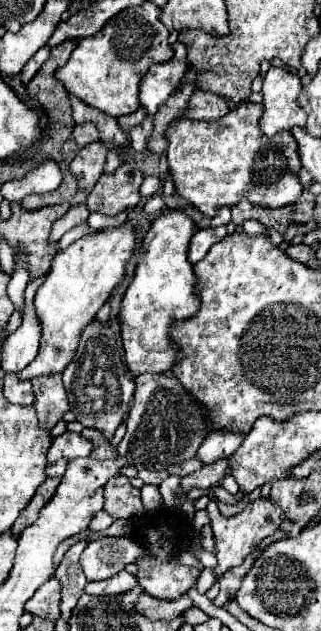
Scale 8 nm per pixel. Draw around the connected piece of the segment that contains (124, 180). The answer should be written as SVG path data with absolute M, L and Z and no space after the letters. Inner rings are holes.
M122 163L114 173L102 173L100 181L96 181L92 193L86 203L90 211L98 211L102 215L118 215L128 207L140 203L140 183L142 171L132 167L130 163Z

